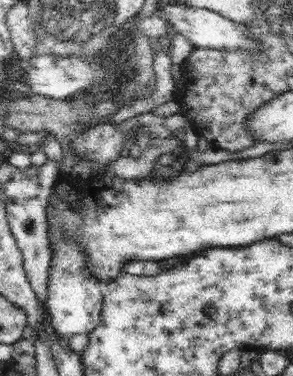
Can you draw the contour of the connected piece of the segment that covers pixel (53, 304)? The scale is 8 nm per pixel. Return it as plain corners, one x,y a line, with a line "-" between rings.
66,243
58,248
54,261
50,262
53,271
49,273
47,296
47,307
53,327
69,339
76,333
89,333
100,320
102,310
102,291
97,281
92,281
84,273
85,260
81,252
73,246
73,243

